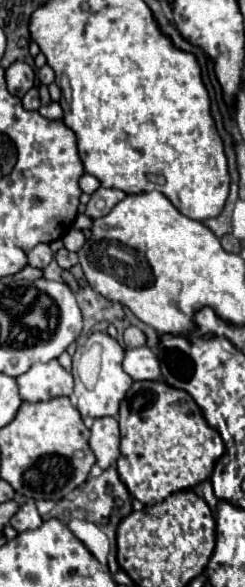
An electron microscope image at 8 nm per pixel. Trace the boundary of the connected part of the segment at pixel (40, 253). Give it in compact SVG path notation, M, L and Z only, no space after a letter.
M39 243L35 249L31 249L27 253L27 259L29 259L29 265L31 267L37 267L37 269L45 269L51 259L53 259L53 251L49 249L47 243Z

